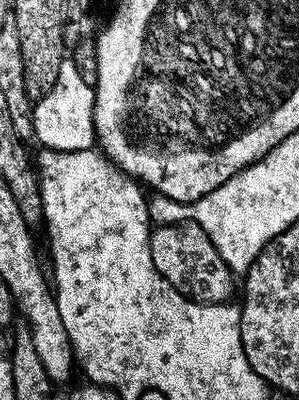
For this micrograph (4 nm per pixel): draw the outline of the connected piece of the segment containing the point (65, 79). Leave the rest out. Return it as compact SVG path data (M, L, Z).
M66 58L58 72L58 79L54 84L53 90L37 101L33 111L32 121L34 122L36 142L40 142L40 146L45 149L54 149L56 152L69 152L70 150L84 150L95 145L95 128L93 126L93 118L91 110L95 104L95 87L88 84L79 77L78 68L74 66L70 58Z

